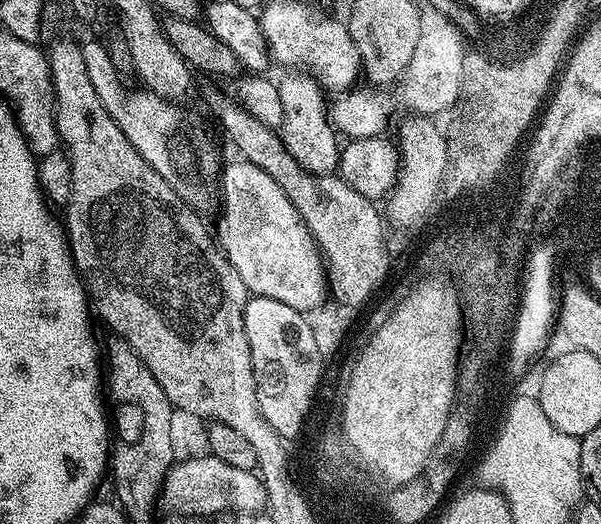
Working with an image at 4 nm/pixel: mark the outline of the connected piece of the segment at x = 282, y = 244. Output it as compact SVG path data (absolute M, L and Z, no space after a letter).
M235 159L226 169L221 173L223 214L219 217L217 244L233 271L241 275L248 294L275 299L302 314L323 307L329 297L323 254L297 207L261 167Z

